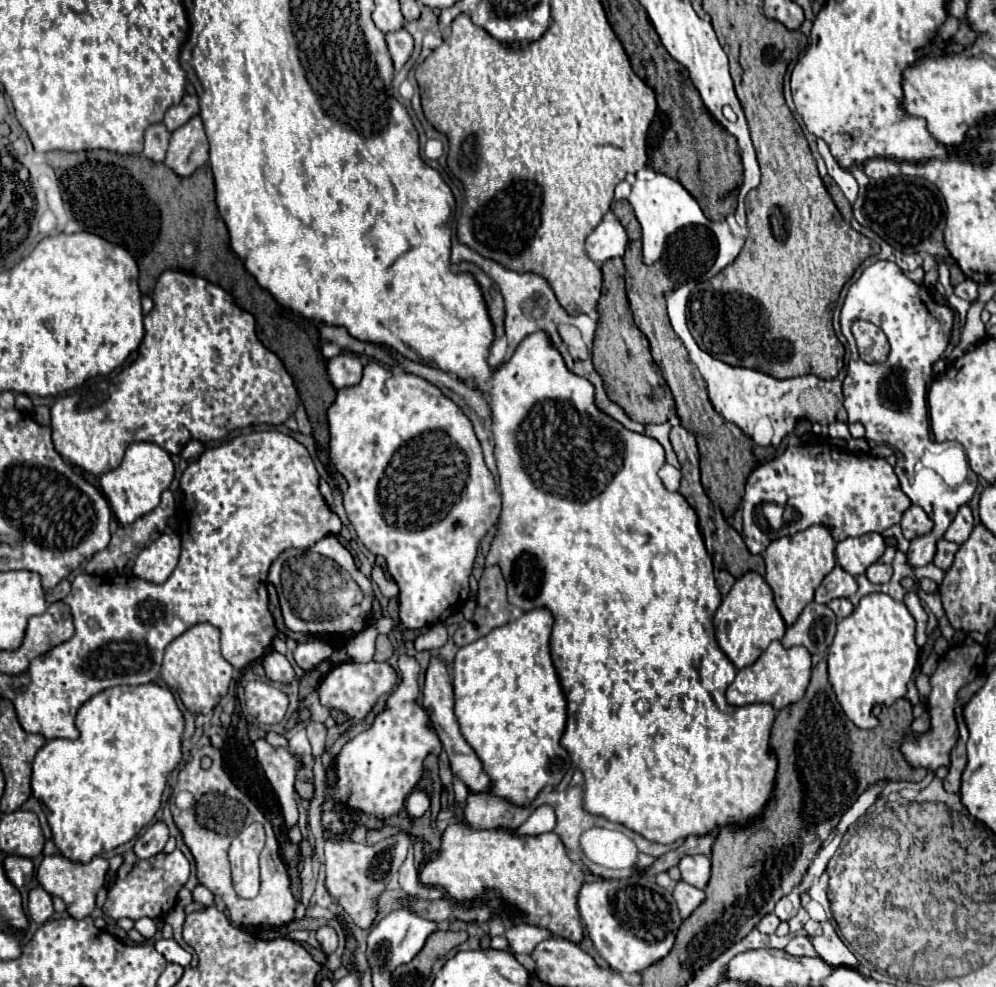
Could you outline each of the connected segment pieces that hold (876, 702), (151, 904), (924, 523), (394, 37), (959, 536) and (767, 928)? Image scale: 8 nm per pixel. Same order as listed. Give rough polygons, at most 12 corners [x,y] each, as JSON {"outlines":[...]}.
{"outlines":[[[881,592],[839,620],[829,682],[847,718],[907,694],[915,618]],[[181,850],[123,854],[103,914],[165,918],[187,884]],[[921,506],[905,510],[899,526],[907,540],[927,534],[931,518]],[[403,30],[387,34],[395,72],[413,52],[413,36]],[[961,506],[943,538],[963,544],[973,530],[969,506]],[[775,914],[759,922],[757,930],[763,934],[773,934],[779,926]]]}

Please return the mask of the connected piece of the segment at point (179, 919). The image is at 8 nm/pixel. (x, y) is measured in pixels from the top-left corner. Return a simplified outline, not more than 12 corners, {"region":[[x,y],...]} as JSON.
{"region":[[181,906],[167,914],[167,922],[173,928],[173,938],[192,955],[190,966],[198,965],[193,948],[182,937],[185,912]]}

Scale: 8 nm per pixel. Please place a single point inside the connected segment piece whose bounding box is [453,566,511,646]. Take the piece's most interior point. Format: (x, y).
(493, 610)

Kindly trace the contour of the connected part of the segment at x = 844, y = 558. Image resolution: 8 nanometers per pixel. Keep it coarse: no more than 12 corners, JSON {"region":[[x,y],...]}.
{"region":[[881,534],[847,538],[835,546],[837,564],[853,574],[885,552]]}

